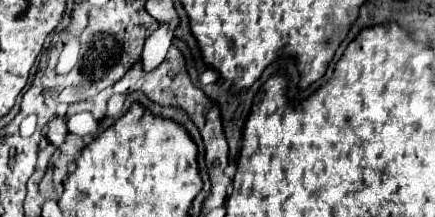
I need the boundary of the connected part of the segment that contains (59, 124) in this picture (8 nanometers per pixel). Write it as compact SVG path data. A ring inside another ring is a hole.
M54 117L54 119L48 123L48 133L46 133L48 141L50 141L52 145L56 145L56 147L58 147L58 145L62 145L62 143L64 143L66 135L68 135L66 119L62 119L62 117Z

